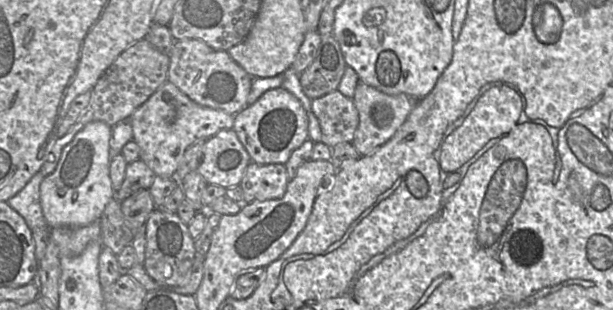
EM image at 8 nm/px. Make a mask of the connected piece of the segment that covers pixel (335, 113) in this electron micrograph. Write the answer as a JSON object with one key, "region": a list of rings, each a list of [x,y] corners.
{"region":[[[335,90],[313,99],[311,107],[318,119],[324,144],[332,148],[340,143],[352,143],[359,123],[352,98]]]}

